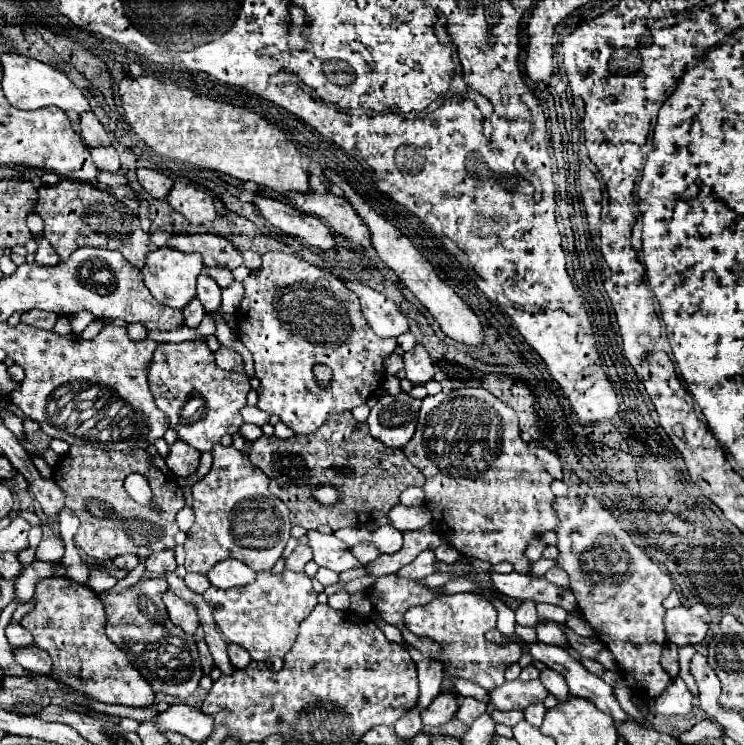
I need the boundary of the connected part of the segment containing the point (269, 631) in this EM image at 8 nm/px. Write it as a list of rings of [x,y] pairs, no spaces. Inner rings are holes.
[[[282,570],[280,574],[273,574],[271,571],[259,571],[255,582],[246,586],[225,590],[210,586],[204,592],[204,600],[210,604],[214,622],[224,636],[230,642],[246,648],[252,660],[264,662],[272,656],[282,658],[286,652],[290,652],[296,642],[300,622],[318,604],[318,594],[312,580],[304,572]]]

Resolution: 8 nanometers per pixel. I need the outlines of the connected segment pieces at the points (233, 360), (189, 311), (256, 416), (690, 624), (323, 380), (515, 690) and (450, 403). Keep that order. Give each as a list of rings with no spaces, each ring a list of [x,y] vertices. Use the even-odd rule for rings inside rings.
[[[220,348],[216,352],[216,364],[222,368],[222,370],[230,370],[230,372],[244,372],[244,362],[242,362],[242,356],[230,348]]]
[[[194,298],[194,300],[184,308],[182,314],[184,314],[184,324],[186,324],[188,328],[198,328],[200,322],[202,322],[202,318],[204,318],[204,308],[200,306],[200,300]]]
[[[244,406],[242,410],[240,410],[240,414],[242,414],[242,418],[244,418],[244,422],[252,422],[252,424],[256,424],[256,426],[264,426],[266,422],[268,422],[268,414],[264,412],[264,410],[260,410],[258,406]]]
[[[684,606],[668,610],[664,624],[666,624],[668,642],[672,642],[676,646],[700,644],[706,638],[706,632],[708,632],[708,624],[702,618],[694,616]]]
[[[318,364],[316,368],[314,368],[314,378],[320,382],[320,386],[324,388],[324,386],[328,386],[328,382],[330,382],[330,378],[332,378],[332,370],[328,368],[328,366],[324,366],[324,364]]]
[[[514,680],[514,682],[504,682],[496,690],[490,692],[490,704],[488,704],[488,714],[494,710],[526,710],[530,704],[542,702],[548,696],[548,690],[544,690],[544,684],[540,680]]]
[[[462,388],[450,394],[426,396],[422,400],[416,434],[402,448],[406,458],[426,476],[424,506],[432,512],[436,532],[464,556],[474,556],[490,564],[510,562],[516,572],[528,572],[530,562],[524,550],[532,538],[554,530],[556,512],[552,510],[552,474],[530,452],[520,438],[516,412],[484,388]]]

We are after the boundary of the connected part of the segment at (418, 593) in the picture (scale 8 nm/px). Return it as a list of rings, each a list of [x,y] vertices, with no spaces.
[[[396,574],[380,576],[374,586],[366,592],[376,612],[392,626],[404,628],[404,612],[418,604],[428,604],[438,598],[438,594],[430,588],[420,586],[414,580],[398,578]]]

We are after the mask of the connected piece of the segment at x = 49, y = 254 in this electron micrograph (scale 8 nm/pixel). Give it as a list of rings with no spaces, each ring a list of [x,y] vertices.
[[[38,236],[38,238],[36,238],[36,244],[38,244],[38,250],[36,250],[34,258],[36,258],[38,264],[42,264],[42,266],[52,266],[52,264],[60,262],[60,256],[54,252],[52,244],[50,244],[44,236]]]

